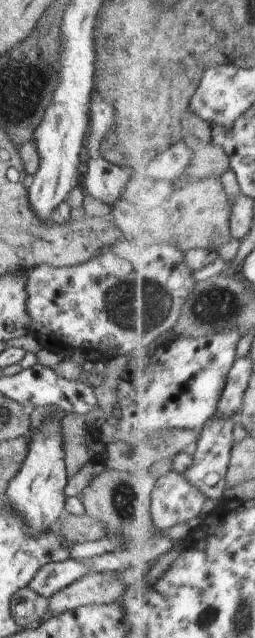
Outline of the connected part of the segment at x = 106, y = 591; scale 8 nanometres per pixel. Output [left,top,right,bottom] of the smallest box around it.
[48,571,126,615]

